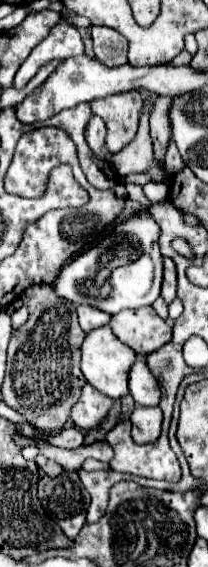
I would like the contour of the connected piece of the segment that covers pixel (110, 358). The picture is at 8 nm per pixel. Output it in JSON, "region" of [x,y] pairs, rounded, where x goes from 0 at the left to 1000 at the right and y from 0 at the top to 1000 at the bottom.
{"region":[[[490,575],[490,578],[462,578],[452,586],[433,586],[394,607],[385,649],[394,649],[413,674],[442,677],[490,695],[529,698],[538,705],[596,702],[615,695],[615,656],[644,638],[654,638],[654,621],[625,610],[587,607],[519,575]]]}

